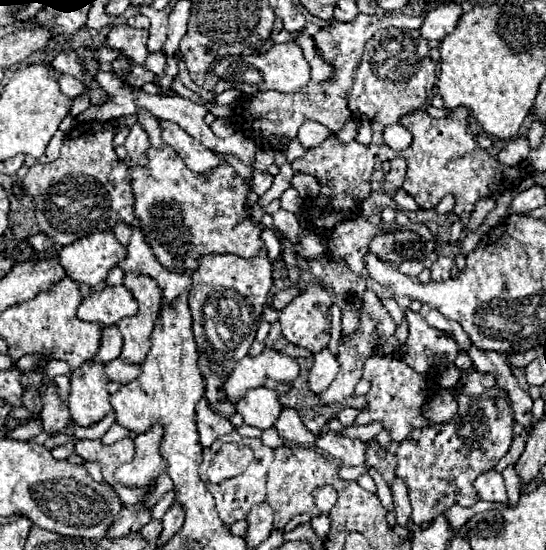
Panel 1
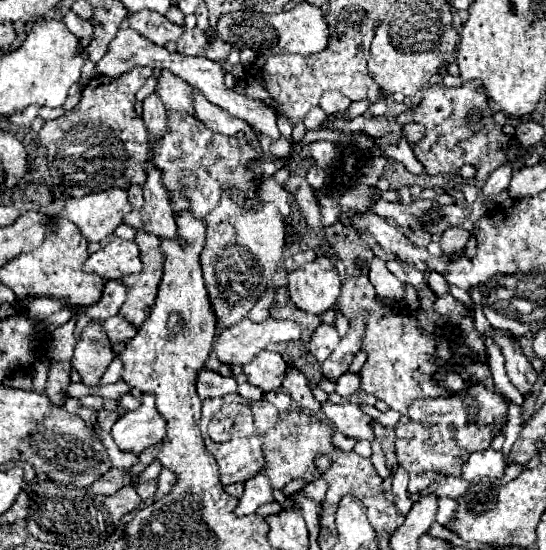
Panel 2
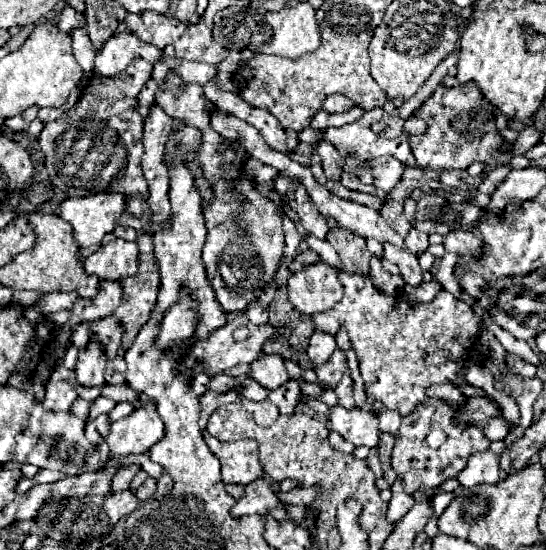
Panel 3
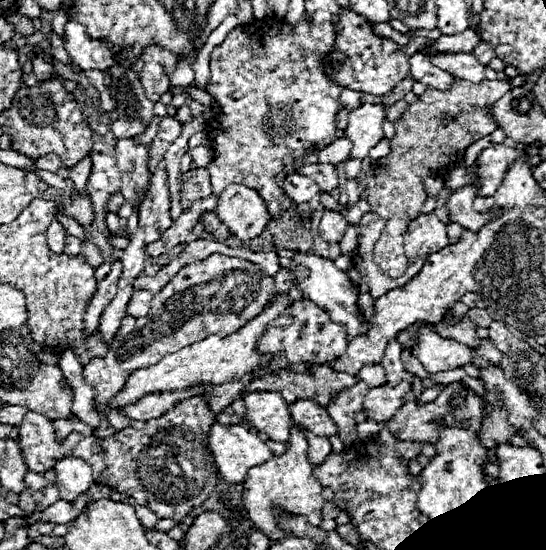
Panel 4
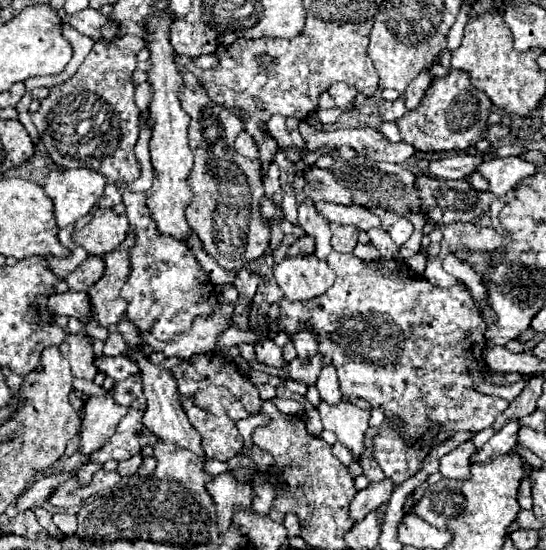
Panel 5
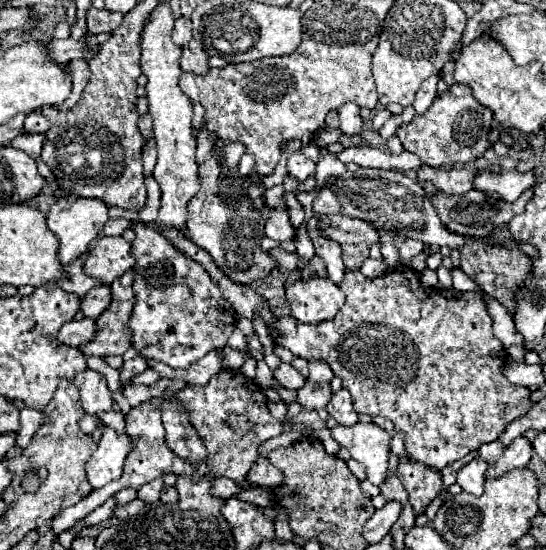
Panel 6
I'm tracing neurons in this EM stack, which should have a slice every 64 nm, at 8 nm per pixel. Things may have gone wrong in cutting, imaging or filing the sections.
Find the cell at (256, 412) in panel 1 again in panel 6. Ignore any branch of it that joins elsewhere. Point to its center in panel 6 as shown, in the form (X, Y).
(288, 376)

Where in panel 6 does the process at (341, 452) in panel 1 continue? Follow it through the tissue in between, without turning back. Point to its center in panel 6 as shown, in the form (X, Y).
(371, 445)

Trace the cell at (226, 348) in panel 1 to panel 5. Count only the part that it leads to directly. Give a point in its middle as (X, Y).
(226, 190)

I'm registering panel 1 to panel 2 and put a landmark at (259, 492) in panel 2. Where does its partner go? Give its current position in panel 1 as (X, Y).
(262, 531)

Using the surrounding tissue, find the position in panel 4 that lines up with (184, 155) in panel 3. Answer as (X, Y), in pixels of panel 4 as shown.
(147, 375)

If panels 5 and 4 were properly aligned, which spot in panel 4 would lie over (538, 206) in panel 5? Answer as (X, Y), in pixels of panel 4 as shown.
(104, 10)

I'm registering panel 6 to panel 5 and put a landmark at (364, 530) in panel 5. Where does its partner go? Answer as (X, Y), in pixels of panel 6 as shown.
(385, 547)

